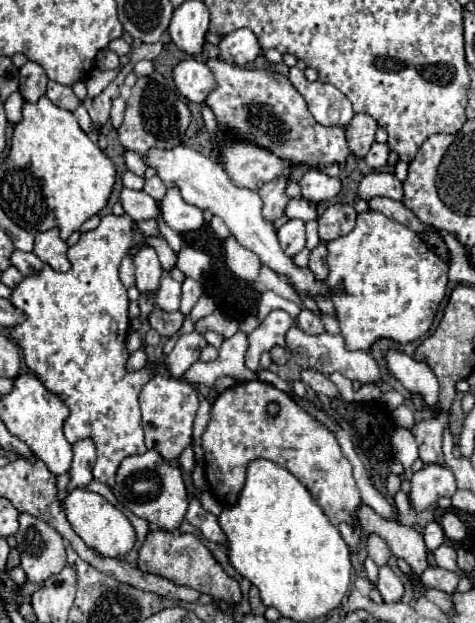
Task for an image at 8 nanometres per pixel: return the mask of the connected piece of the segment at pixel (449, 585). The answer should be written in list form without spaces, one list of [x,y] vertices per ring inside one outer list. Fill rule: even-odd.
[[[429,567],[423,575],[421,575],[421,581],[425,587],[435,587],[439,591],[445,591],[445,593],[453,593],[455,587],[459,585],[459,575],[453,573],[453,571],[447,571],[447,569],[441,569],[441,567]]]

